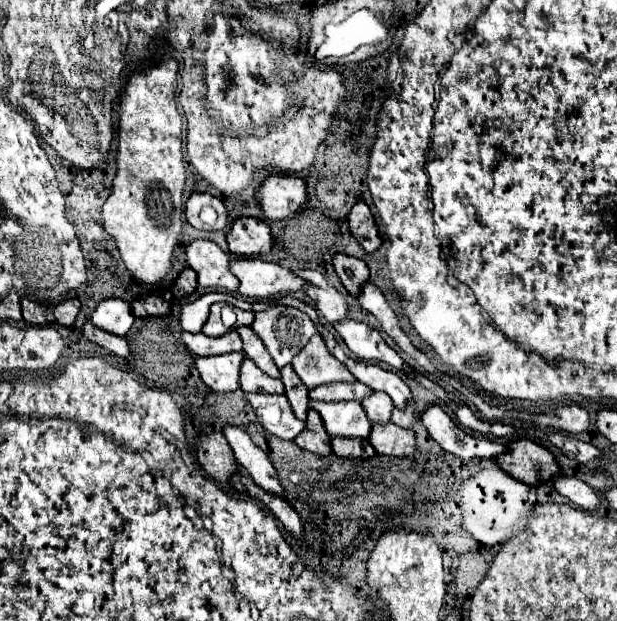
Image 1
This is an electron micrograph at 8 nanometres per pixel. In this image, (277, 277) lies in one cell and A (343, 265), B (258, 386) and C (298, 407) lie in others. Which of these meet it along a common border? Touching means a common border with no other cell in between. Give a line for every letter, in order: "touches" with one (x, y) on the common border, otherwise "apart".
A: apart
B: apart
C: apart

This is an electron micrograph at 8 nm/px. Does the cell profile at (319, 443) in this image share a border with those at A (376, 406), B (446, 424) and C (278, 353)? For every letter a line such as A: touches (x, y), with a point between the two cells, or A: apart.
A: apart
B: apart
C: apart

